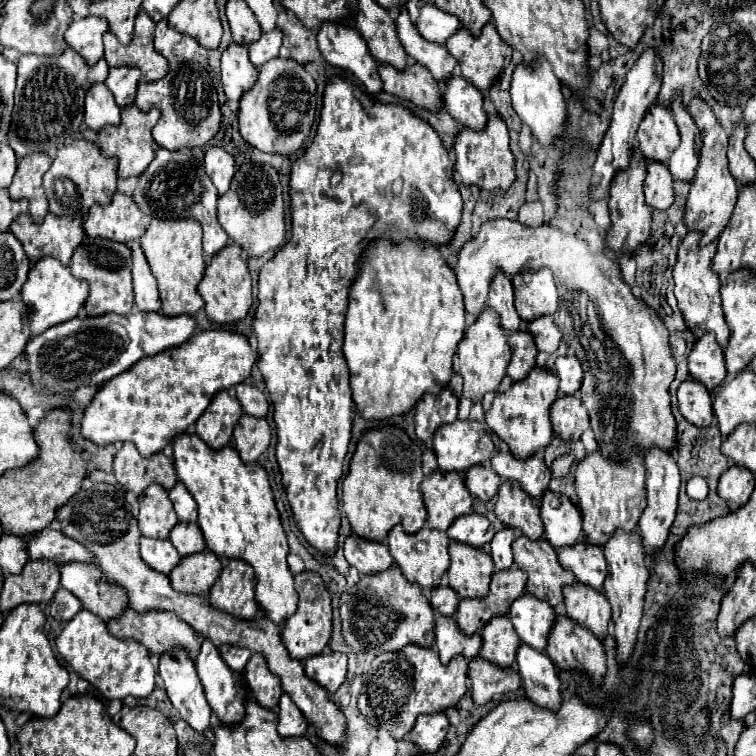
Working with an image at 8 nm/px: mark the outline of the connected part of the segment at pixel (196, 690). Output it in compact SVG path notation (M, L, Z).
M178 650L174 656L160 656L158 674L164 680L172 706L196 732L204 734L204 730L210 728L212 710L206 702L196 666L192 660L188 660L188 654Z

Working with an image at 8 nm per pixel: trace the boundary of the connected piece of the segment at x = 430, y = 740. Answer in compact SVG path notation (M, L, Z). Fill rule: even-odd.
M436 712L436 714L420 716L416 720L416 724L414 724L414 728L412 728L408 738L414 744L418 744L422 752L434 754L444 744L448 728L450 728L450 722L448 722L446 714L444 712Z

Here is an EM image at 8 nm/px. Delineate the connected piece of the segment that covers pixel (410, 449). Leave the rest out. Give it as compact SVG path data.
M388 426L382 430L370 430L362 436L350 462L350 472L342 482L342 508L356 534L346 538L344 556L360 574L378 574L394 564L388 546L380 542L384 542L396 524L402 524L408 534L414 534L424 526L426 508L420 492L420 482L424 480L420 456L420 446L400 428Z

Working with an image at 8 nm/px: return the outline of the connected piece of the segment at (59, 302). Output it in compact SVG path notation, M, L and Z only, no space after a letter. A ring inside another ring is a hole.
M50 256L44 260L36 260L32 264L32 268L28 272L28 280L22 288L22 300L30 310L32 334L38 336L56 324L76 318L78 310L84 306L86 298L88 298L88 284L84 284L84 280L74 278L68 266L60 264L58 260L52 260Z

